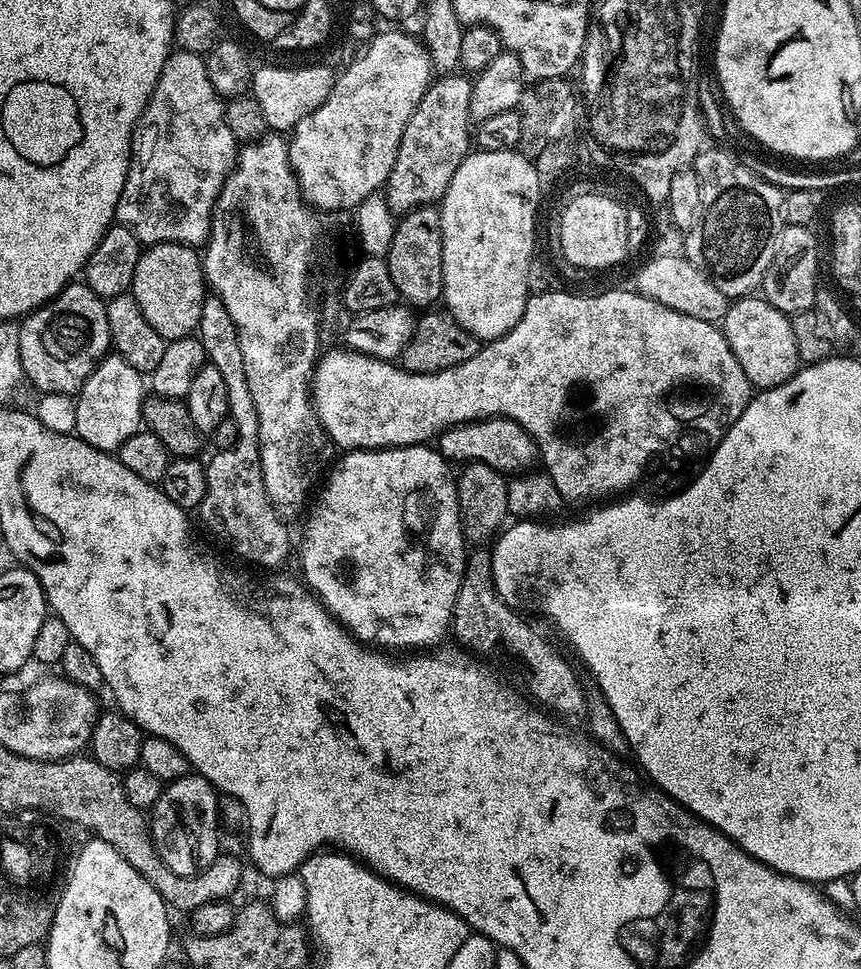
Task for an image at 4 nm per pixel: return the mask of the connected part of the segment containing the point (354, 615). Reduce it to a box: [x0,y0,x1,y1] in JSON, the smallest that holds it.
[299,444,466,650]

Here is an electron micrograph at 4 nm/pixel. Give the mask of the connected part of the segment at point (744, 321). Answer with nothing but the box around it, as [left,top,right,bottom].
[722,295,801,389]

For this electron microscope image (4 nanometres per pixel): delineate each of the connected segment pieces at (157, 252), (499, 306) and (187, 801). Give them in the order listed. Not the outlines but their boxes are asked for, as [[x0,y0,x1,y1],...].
[[130,244,206,342],[439,150,541,342],[148,774,221,876]]

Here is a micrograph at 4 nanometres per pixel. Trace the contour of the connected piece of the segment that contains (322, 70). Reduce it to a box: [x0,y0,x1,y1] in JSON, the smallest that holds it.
[250,64,337,134]

